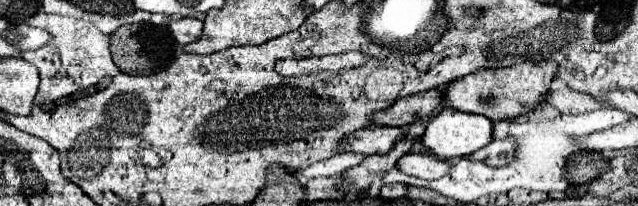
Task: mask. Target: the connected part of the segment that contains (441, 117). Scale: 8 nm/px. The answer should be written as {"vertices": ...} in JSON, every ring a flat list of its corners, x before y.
{"vertices":[[445,106,443,112,433,116,427,124,425,134,421,136,423,144,439,158,457,158,457,156,467,156,483,146,487,146,493,140,493,124,489,118,479,116,479,114,469,114,469,112,459,112,451,106]]}

